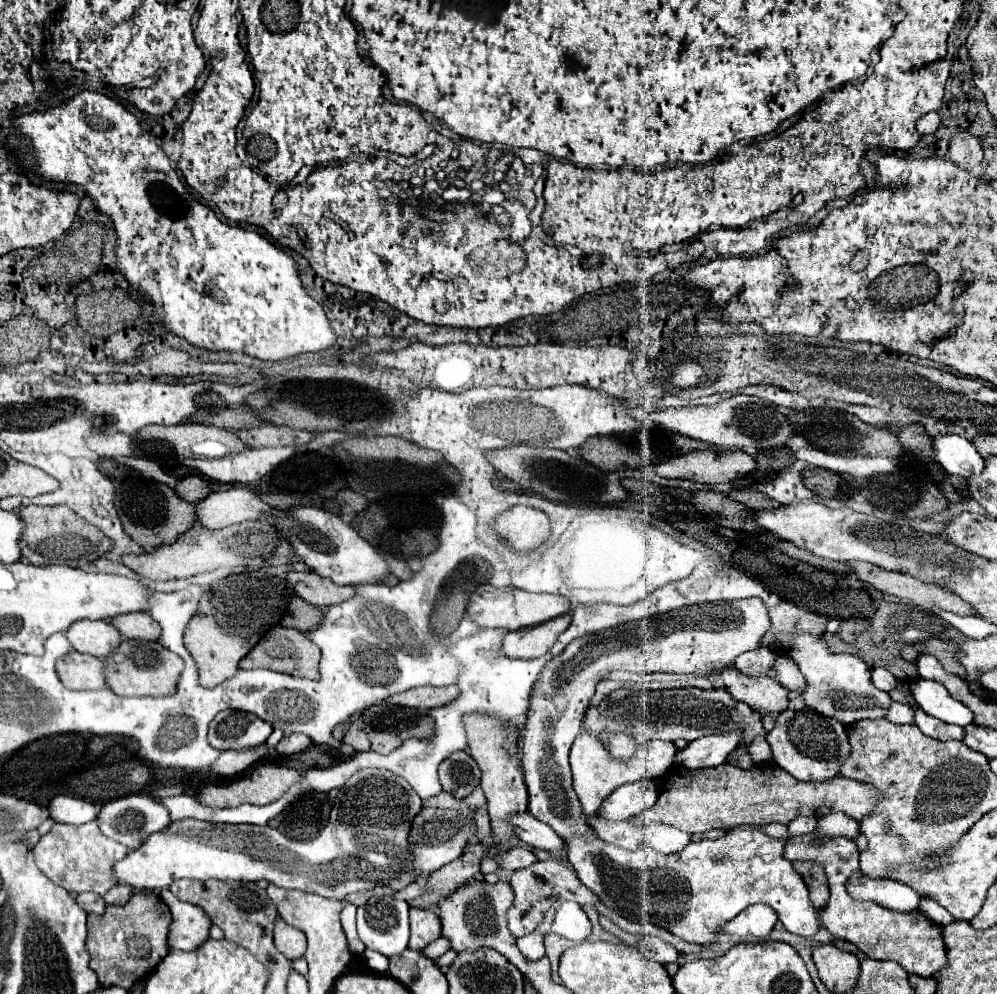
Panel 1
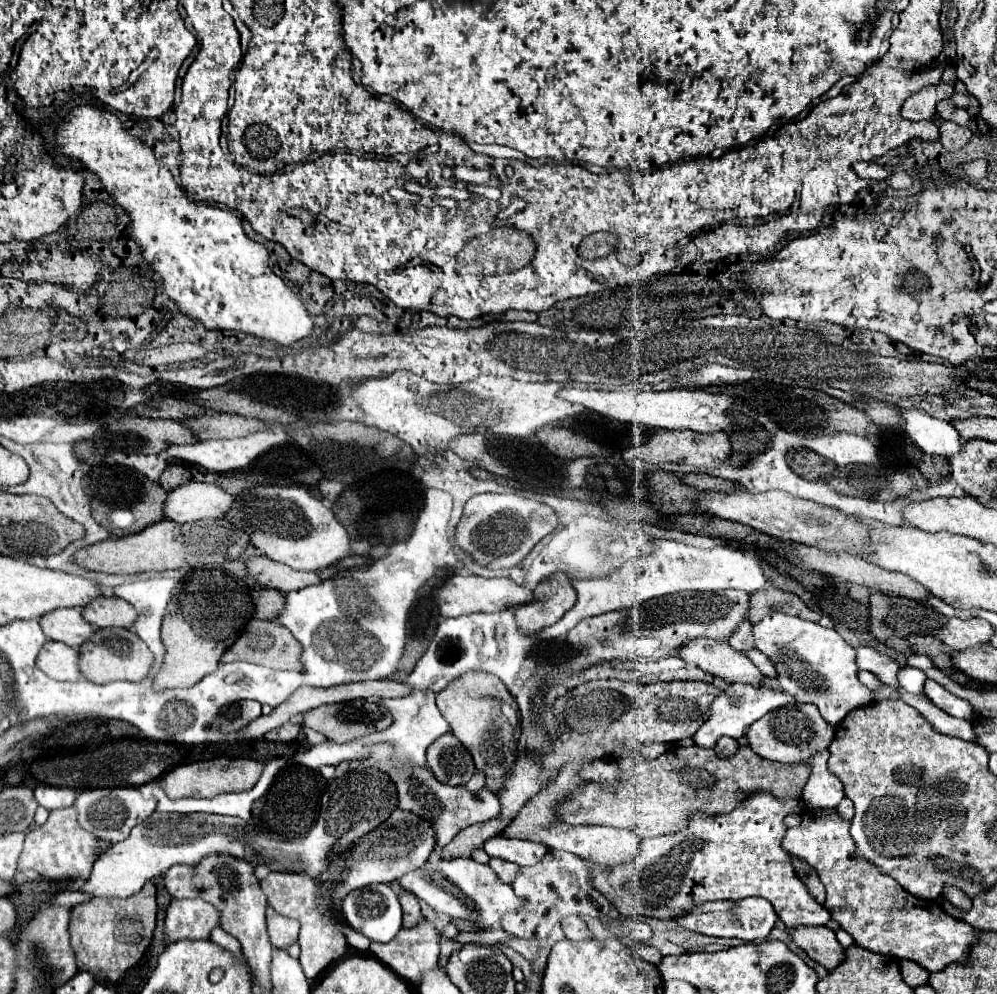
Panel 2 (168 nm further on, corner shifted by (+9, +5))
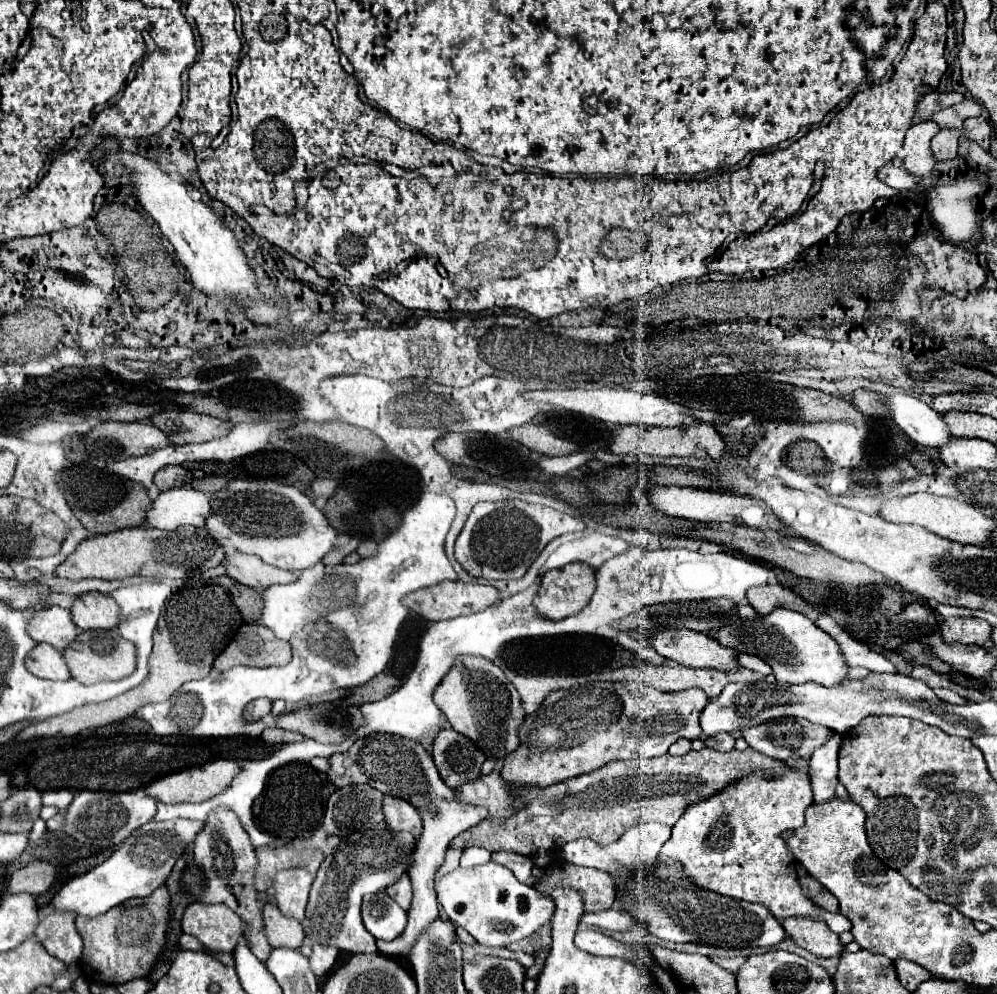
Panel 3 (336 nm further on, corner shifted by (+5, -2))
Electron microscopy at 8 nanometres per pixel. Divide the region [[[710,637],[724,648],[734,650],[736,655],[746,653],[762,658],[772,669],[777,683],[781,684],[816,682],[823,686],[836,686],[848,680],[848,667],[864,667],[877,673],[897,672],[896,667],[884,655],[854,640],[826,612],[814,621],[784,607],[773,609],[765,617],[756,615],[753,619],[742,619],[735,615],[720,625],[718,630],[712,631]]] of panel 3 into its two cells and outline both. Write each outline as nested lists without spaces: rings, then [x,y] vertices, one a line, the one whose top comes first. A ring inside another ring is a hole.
[[[788,608],[773,609],[767,616],[756,615],[753,619],[735,615],[718,630],[712,631],[710,637],[724,648],[734,650],[736,655],[746,653],[762,658],[772,669],[777,683],[816,682],[823,686],[836,686],[848,680],[848,666],[837,642],[818,628],[812,619]]]
[[[826,612],[814,620],[814,624],[825,631],[839,645],[848,667],[864,667],[870,672],[895,673],[896,667],[884,655],[871,650],[868,645],[854,640],[842,626]]]

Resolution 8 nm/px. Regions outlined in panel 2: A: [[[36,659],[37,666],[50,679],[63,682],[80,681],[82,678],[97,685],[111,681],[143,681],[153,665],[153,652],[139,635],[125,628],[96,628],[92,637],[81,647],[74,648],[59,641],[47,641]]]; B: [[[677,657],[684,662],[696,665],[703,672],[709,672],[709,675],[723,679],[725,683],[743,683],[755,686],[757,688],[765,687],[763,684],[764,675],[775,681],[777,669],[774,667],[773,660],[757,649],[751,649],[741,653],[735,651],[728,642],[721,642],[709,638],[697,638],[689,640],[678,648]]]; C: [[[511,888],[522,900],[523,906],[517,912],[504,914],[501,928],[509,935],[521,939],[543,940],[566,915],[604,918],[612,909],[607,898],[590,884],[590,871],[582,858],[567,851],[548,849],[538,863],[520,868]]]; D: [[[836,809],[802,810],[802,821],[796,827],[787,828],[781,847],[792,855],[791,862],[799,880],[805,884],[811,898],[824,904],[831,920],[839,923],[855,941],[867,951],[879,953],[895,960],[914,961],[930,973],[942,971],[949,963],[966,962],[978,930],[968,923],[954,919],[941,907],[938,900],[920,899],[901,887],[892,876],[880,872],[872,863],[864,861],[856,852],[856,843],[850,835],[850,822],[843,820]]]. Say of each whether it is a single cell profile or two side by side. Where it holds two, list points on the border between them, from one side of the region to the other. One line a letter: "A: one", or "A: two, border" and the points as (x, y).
A: two, border (78, 648), (77, 665), (84, 677)
B: two, border (744, 653), (753, 664), (763, 675)
C: one
D: two, border (792, 856), (802, 858), (816, 873), (825, 890), (824, 903)

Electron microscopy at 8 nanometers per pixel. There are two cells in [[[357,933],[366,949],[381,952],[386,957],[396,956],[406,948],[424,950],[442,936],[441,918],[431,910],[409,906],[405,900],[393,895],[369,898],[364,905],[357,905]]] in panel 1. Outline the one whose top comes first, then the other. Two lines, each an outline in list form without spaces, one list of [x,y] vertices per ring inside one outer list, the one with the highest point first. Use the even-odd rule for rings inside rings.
[[[382,895],[369,898],[364,905],[357,905],[357,933],[366,949],[381,952],[386,957],[396,956],[408,948],[409,926],[409,903],[405,900],[394,898],[393,895]]]
[[[411,907],[409,909],[410,936],[408,947],[424,950],[431,942],[442,936],[441,918],[431,910]]]

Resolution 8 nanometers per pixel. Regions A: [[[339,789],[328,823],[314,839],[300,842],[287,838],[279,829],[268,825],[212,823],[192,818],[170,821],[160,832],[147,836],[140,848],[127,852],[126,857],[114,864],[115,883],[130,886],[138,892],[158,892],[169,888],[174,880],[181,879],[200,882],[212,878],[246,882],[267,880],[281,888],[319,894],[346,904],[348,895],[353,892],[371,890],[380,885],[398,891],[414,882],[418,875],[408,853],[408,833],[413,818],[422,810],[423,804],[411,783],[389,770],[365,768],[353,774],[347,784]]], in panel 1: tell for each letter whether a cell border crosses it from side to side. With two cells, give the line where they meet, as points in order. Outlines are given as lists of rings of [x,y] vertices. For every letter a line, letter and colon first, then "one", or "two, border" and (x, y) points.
A: one

